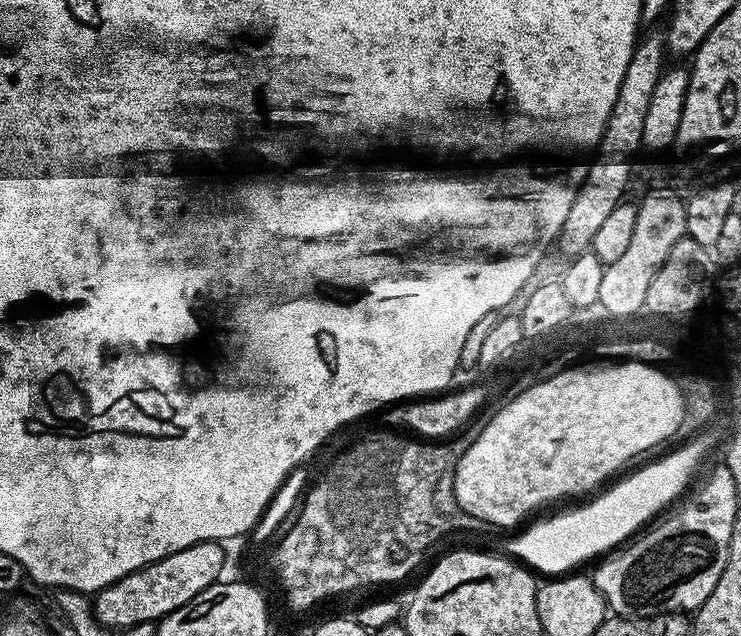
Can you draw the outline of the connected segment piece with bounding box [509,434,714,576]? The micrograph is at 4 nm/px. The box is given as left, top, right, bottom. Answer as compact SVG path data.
M698 435L664 458L642 467L586 506L532 525L511 542L509 553L535 571L556 576L575 569L572 567L584 560L617 549L635 535L655 512L670 506L668 504L683 492L700 460L713 446L706 435Z

